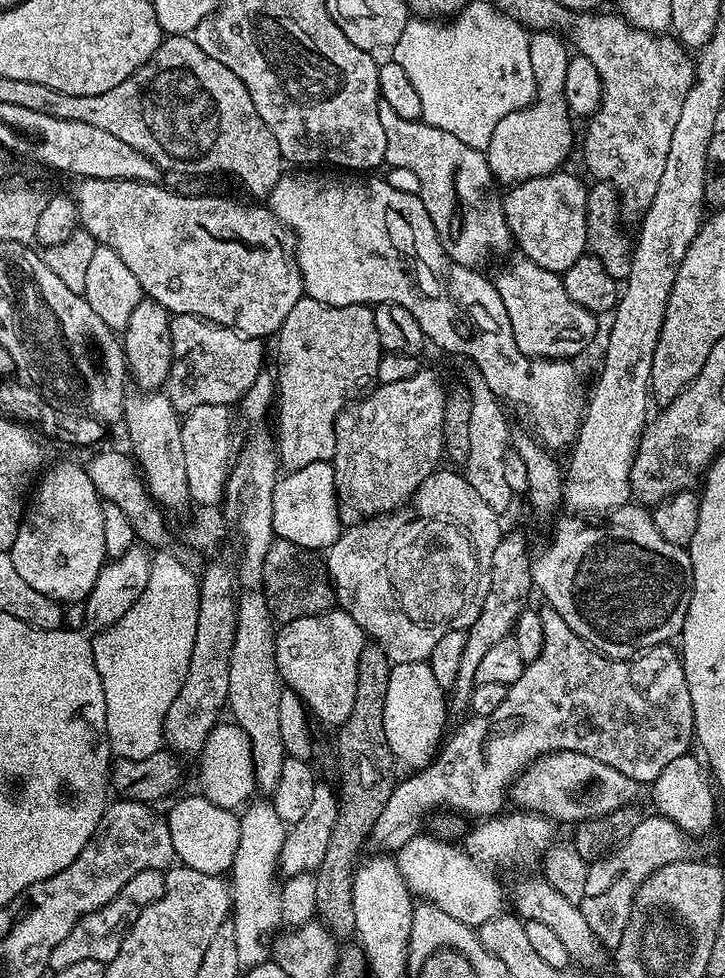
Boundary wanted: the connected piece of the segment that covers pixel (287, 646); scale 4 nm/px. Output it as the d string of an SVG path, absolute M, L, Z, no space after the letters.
M327 610L312 616L294 618L288 624L281 624L276 630L276 665L281 681L303 700L304 705L324 724L339 726L350 718L354 707L354 696L358 691L358 662L366 646L364 631L343 610Z

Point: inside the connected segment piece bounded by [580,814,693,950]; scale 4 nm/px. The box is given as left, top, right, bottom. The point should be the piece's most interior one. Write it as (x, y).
(612, 882)

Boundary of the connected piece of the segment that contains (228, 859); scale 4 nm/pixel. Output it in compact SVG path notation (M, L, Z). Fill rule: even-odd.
M196 794L196 796L188 796L185 800L178 801L169 812L166 812L166 819L170 830L170 842L174 842L176 860L183 867L190 870L202 870L202 874L215 876L224 876L231 869L238 849L240 830L240 816L233 809L215 805L203 794Z

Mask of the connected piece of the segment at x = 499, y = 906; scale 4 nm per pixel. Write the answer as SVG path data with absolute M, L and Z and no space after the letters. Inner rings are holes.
M512 810L509 816L504 815L497 814L477 823L480 825L463 837L464 848L432 834L410 838L394 856L408 889L421 901L438 905L446 914L471 928L479 929L481 924L501 915L505 911L504 888L496 877L496 867L499 864L532 864L535 860L537 863L554 842L553 821L549 817L523 810Z

